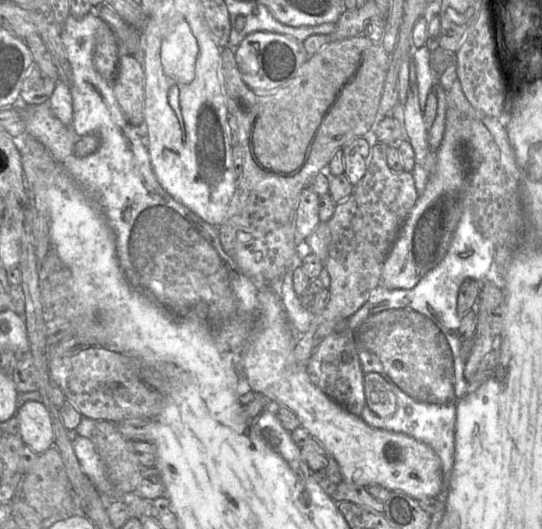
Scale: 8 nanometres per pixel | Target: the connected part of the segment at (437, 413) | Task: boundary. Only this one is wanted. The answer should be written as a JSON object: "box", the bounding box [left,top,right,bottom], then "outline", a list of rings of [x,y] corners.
{"box":[346,189,496,490],"outline":[[[465,189],[463,213],[441,262],[411,289],[389,289],[382,284],[378,285],[368,300],[346,321],[353,334],[363,372],[379,373],[390,384],[397,398],[397,409],[391,416],[380,417],[365,405],[360,417],[373,428],[405,434],[429,445],[440,458],[443,488],[447,486],[448,490],[455,461],[456,408],[467,394],[465,359],[458,338],[461,321],[457,312],[458,292],[463,281],[468,278],[479,282],[486,279],[496,248],[477,230]]]}

